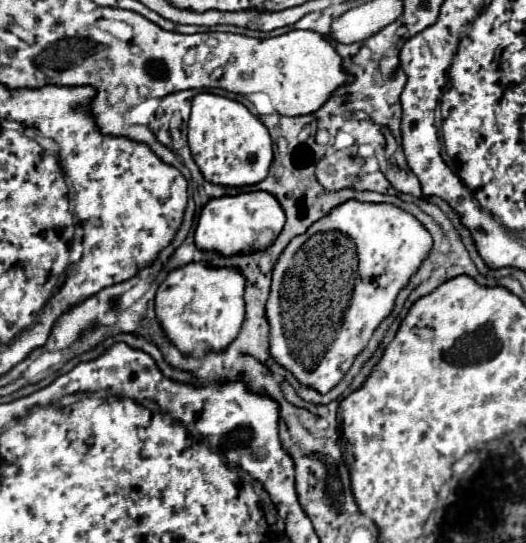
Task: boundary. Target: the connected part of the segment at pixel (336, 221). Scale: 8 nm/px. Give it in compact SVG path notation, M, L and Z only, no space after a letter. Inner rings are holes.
M349 199L337 207L333 207L323 219L315 221L305 233L297 235L291 239L291 243L285 247L285 251L279 255L275 267L273 267L273 287L271 287L271 295L269 295L269 307L267 307L267 315L269 315L269 353L271 357L281 365L285 367L289 373L295 375L295 379L309 387L309 389L315 389L317 393L327 393L331 391L343 377L345 373L351 369L355 357L367 347L373 331L381 325L381 321L385 317L391 315L393 307L395 307L395 299L399 295L399 291L403 287L407 287L407 283L411 281L411 277L419 271L419 267L423 265L423 261L429 257L429 251L433 247L433 237L431 233L421 225L421 221L417 217L413 217L411 213L391 205L391 203L361 203L357 199ZM327 231L331 233L339 233L339 237L333 237L331 241L327 241Z

